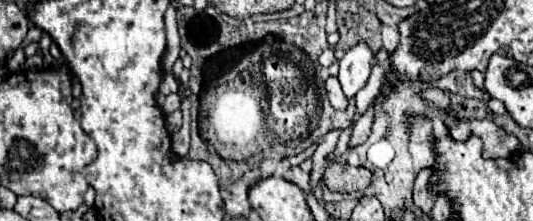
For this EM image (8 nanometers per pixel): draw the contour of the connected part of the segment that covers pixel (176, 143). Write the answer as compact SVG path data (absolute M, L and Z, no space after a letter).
M188 97L182 101L182 113L184 113L184 123L180 127L180 131L176 135L172 135L172 151L180 157L184 157L188 153L188 145L190 145L190 101Z

